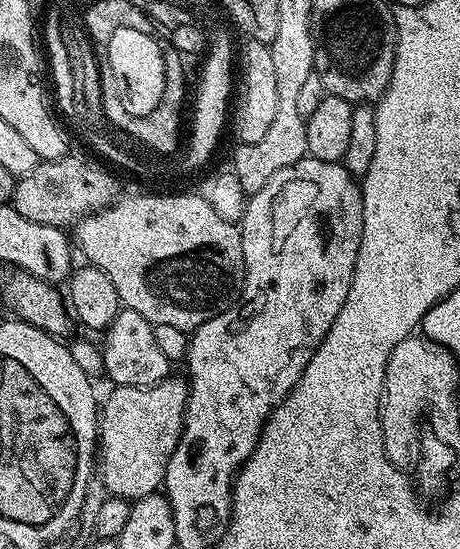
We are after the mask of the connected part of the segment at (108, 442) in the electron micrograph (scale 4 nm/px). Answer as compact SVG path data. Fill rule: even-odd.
M177 376L165 378L164 381L157 382L155 386L114 386L111 391L111 394L106 398L106 402L104 398L100 406L100 467L104 470L104 484L107 486L107 492L110 496L137 500L155 493L165 483L168 460L172 456L172 452L182 435L182 425L184 424L184 416L186 415L186 401L190 392L187 383L183 379L181 382Z

